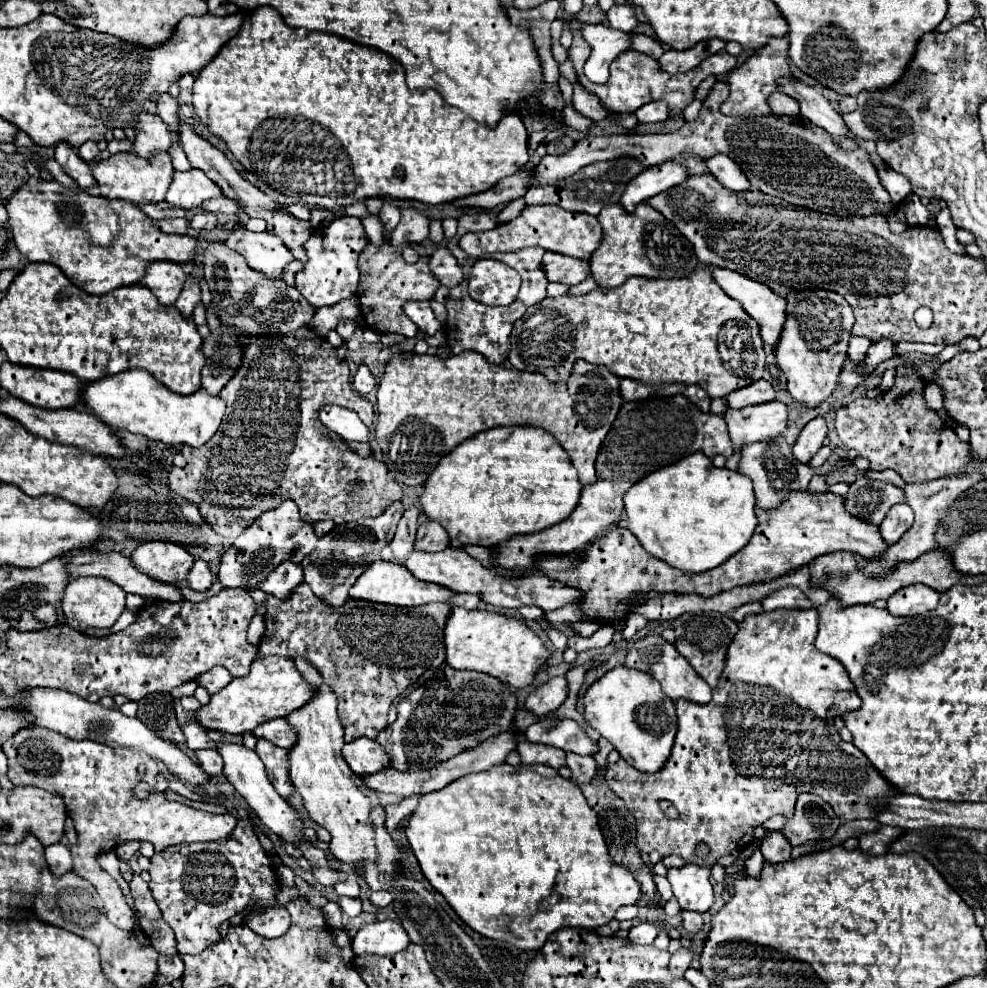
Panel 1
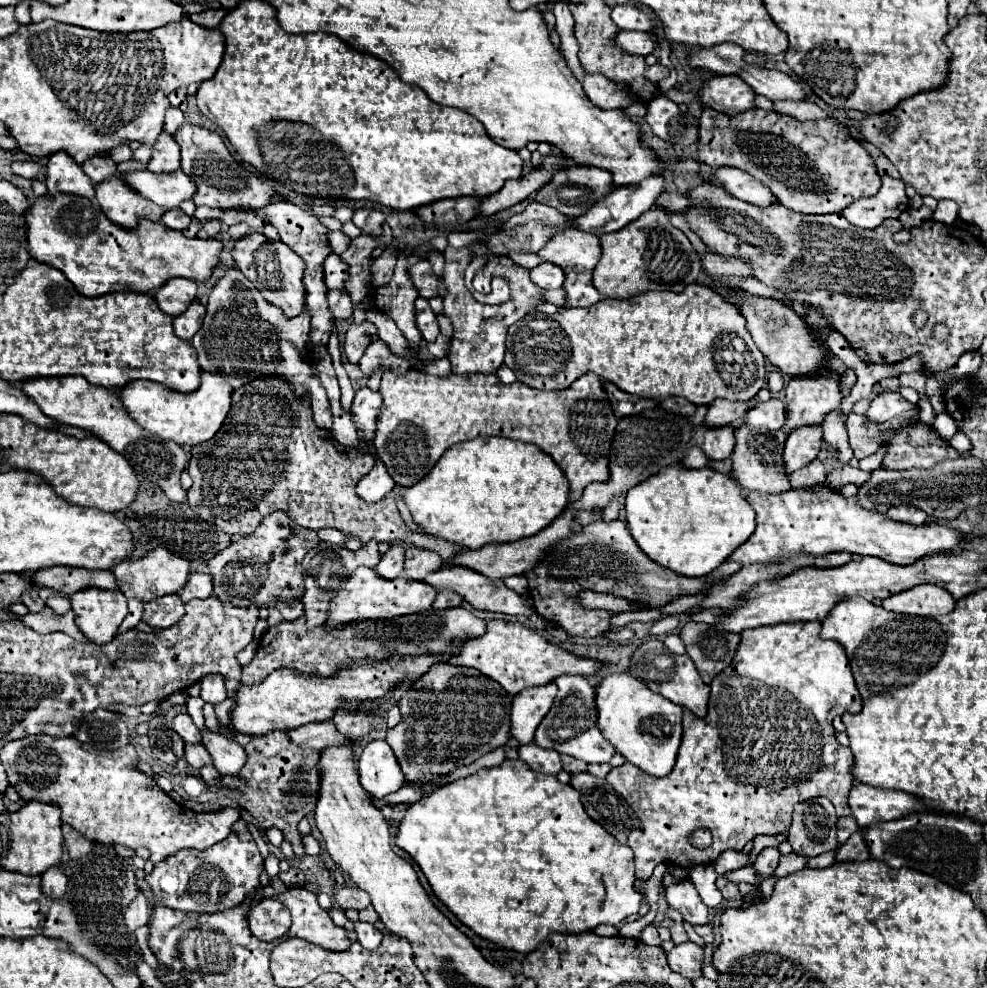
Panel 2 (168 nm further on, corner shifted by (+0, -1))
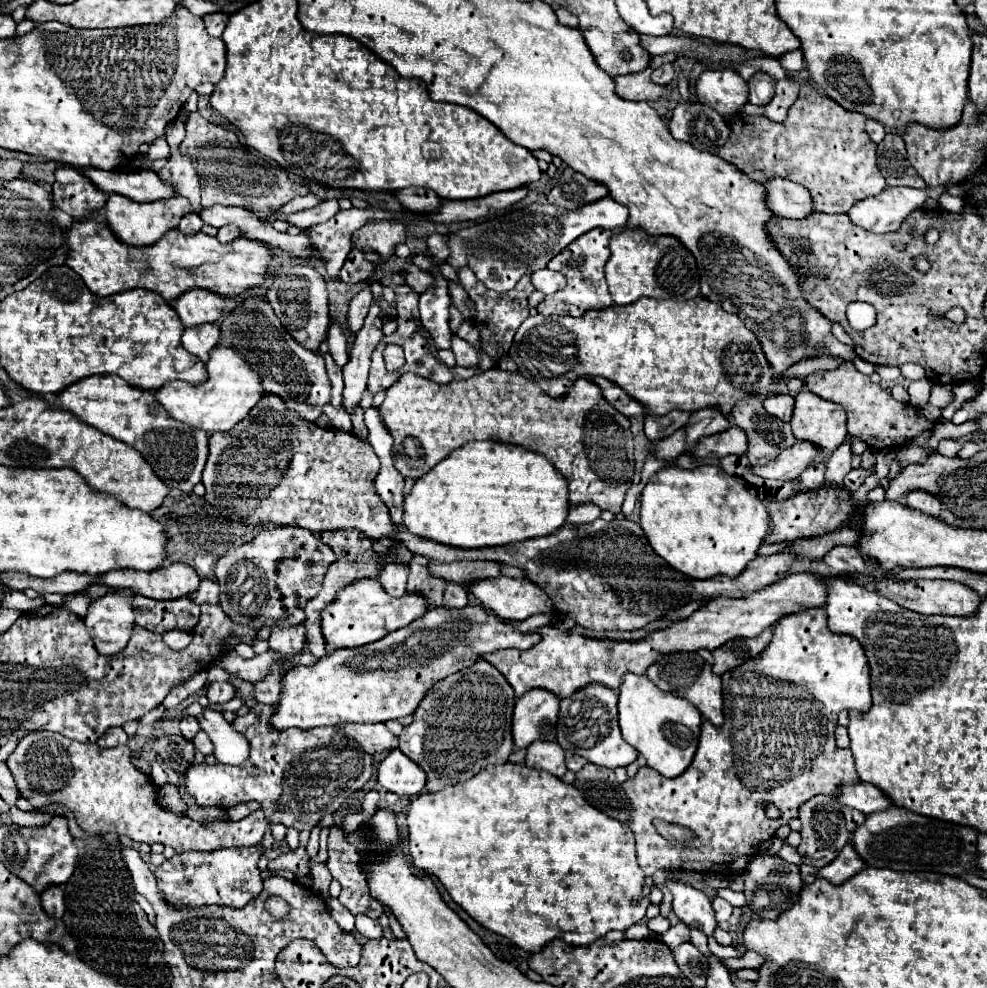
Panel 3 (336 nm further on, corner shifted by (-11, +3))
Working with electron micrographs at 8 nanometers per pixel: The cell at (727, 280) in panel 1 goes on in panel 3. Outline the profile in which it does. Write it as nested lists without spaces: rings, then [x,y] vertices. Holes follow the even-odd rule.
[[[844,362],[838,370],[832,372],[808,376],[806,388],[824,400],[840,404],[848,416],[848,434],[864,440],[866,444],[870,444],[868,448],[876,452],[890,450],[904,440],[914,440],[922,432],[934,430],[934,424],[926,420],[922,410],[910,404],[896,402],[880,384],[874,384],[868,376],[860,374],[852,362]]]

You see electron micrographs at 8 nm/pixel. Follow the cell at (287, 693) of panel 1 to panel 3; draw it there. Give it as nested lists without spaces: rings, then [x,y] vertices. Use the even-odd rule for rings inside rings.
[[[484,606],[430,608],[410,626],[364,648],[342,648],[320,658],[312,666],[292,668],[284,676],[284,690],[272,726],[278,730],[332,726],[346,722],[376,724],[414,714],[420,700],[446,676],[472,666],[482,654],[504,648],[530,650],[540,632],[520,632],[502,622]]]

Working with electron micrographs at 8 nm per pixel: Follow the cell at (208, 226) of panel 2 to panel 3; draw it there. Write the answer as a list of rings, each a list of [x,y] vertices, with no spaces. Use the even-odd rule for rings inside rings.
[[[228,224],[228,226],[224,226],[224,228],[220,228],[218,230],[218,240],[220,242],[224,242],[224,244],[228,244],[228,242],[234,242],[236,238],[240,238],[242,236],[242,232],[240,232],[240,228],[236,228],[236,226],[232,226],[232,224]]]

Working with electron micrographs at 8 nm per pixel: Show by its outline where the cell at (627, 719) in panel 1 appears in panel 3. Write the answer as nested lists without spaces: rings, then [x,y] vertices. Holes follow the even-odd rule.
[[[626,674],[620,686],[618,710],[622,738],[646,758],[650,768],[658,770],[666,778],[676,778],[690,766],[698,748],[702,714],[688,704],[688,700],[672,696],[670,692],[660,692],[646,676]]]

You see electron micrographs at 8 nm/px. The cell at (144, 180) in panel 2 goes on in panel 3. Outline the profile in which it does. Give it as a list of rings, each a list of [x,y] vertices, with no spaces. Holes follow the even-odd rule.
[[[86,168],[82,174],[108,196],[120,194],[134,202],[154,202],[174,196],[174,192],[168,190],[162,180],[158,180],[156,172],[100,172],[96,168]]]

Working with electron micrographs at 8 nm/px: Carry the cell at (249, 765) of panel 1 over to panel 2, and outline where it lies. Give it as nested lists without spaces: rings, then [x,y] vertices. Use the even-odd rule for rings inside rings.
[[[205,730],[201,736],[203,736],[201,742],[213,756],[213,766],[219,772],[235,776],[237,772],[243,770],[243,766],[247,762],[247,752],[243,746],[239,746],[233,740],[227,740],[225,736],[221,736],[217,732],[209,732],[209,730]]]

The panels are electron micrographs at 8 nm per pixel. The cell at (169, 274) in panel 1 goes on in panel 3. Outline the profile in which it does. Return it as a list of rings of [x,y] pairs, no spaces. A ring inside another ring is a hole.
[[[192,290],[184,292],[180,300],[174,302],[174,308],[186,328],[194,328],[200,324],[214,324],[222,318],[224,310],[224,298],[214,296],[212,292],[204,290]]]

